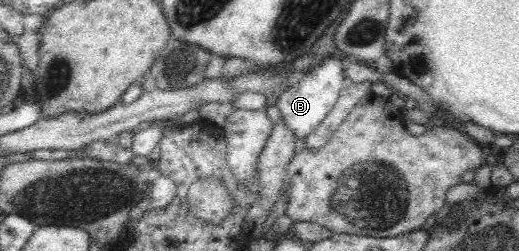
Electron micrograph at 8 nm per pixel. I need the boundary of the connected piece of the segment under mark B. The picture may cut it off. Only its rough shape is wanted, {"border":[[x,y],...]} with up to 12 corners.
{"border":[[341,58],[325,59],[275,106],[305,141],[336,104]]}

